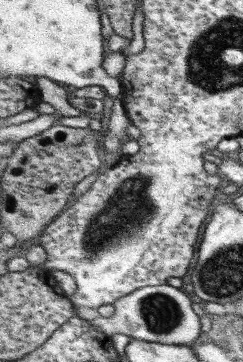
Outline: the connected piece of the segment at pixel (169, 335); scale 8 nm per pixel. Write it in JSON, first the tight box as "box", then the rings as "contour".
{"box":[90,283,203,345],"contour":[[[167,283],[160,286],[145,286],[117,300],[114,304],[116,312],[112,316],[92,319],[90,326],[94,326],[98,332],[104,332],[110,338],[116,334],[126,334],[131,339],[191,345],[203,340],[203,333],[201,316],[194,312],[190,297],[191,295],[188,296],[182,287],[175,288]]]}

